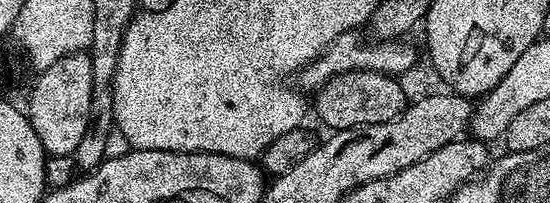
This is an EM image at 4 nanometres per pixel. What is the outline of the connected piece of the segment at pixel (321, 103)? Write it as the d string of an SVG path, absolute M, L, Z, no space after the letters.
M352 71L333 75L331 81L323 84L315 93L317 115L333 133L398 119L407 106L401 82L400 78L374 71Z

